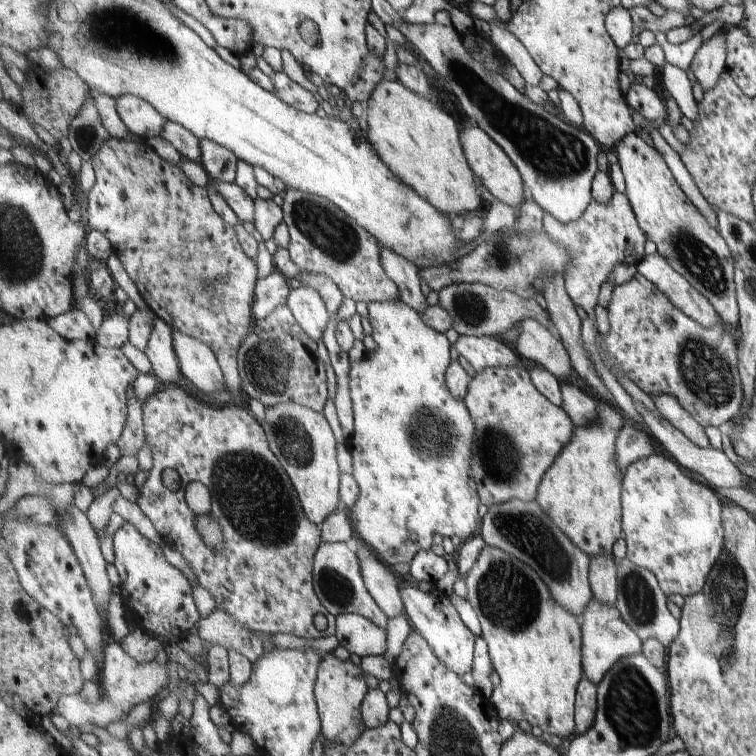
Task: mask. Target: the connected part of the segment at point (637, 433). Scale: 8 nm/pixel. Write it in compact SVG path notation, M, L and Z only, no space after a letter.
M631 422L621 429L617 442L618 465L623 472L634 462L655 452L651 433Z

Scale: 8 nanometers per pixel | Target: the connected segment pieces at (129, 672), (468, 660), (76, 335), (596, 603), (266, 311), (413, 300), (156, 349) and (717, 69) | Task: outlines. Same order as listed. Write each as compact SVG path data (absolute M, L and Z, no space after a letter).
M113 639L106 641L105 651L106 657L101 665L103 698L92 705L87 703L81 694L65 695L60 698L55 708L55 713L78 728L85 725L106 728L109 723L121 720L135 705L147 701L158 701L166 694L172 683L168 663L161 664L155 659L139 662L122 647L121 643Z
M400 584L401 596L405 605L405 614L417 631L424 636L433 647L435 654L458 675L469 674L474 669L476 658L476 636L465 626L457 608L453 606L449 595L442 592L421 592L414 588Z
M76 307L65 314L53 316L45 322L65 339L95 340L95 328L90 324L84 312Z
M594 596L585 607L581 621L584 632L584 669L594 683L599 684L621 658L633 656L643 650L644 644L640 635L629 626L617 604L600 601Z
M278 270L264 278L257 278L253 314L257 319L267 318L279 306L287 305L290 295L289 280Z
M380 245L380 249L382 264L387 274L397 282L401 300L422 314L428 305L425 294L421 292L419 266L386 246Z
M158 318L154 324L146 356L149 358L153 372L165 386L174 385L181 378L182 368L174 347L174 328Z
M726 27L717 31L708 41L705 41L697 51L691 64L692 72L703 92L712 89L719 77L727 70L728 38Z

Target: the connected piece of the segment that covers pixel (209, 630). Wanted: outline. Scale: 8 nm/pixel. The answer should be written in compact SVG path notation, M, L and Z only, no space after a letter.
M223 609L200 617L196 632L204 641L211 645L218 644L229 653L232 650L242 652L252 663L257 662L265 654L261 638L257 638L252 629L242 627Z

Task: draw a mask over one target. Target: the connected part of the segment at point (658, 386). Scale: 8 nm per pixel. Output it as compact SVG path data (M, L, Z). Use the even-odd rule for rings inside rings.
M639 272L629 282L614 287L608 305L608 311L611 323L610 331L606 335L600 334L602 340L597 340L599 343L598 347L605 346L607 353L615 360L618 368L620 368L631 381L639 386L641 390L649 394L650 397L653 396L653 398L655 395L661 393L675 395L681 401L681 404L687 409L687 412L692 414L705 428L711 425L715 425L716 427L727 427L727 425L729 425L730 422L740 414L741 409L744 406L745 393L739 366L739 335L735 328L727 326L725 322L721 322L712 327L703 326L700 322L697 322L696 319L691 318L680 308L677 308L667 296L665 296L664 291L662 291L660 287L655 286L654 282L651 282L645 275L642 275Z

